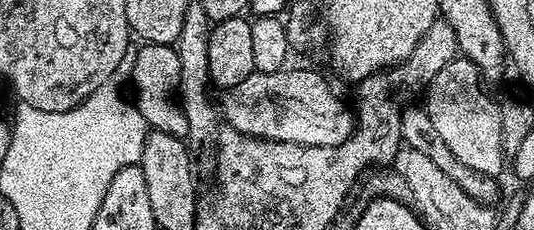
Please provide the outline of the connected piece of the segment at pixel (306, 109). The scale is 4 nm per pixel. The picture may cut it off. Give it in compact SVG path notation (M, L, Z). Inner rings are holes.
M253 71L240 85L225 88L220 102L220 115L232 128L257 139L284 141L309 147L331 147L350 139L356 126L356 115L326 84L318 71L290 71L272 73Z

